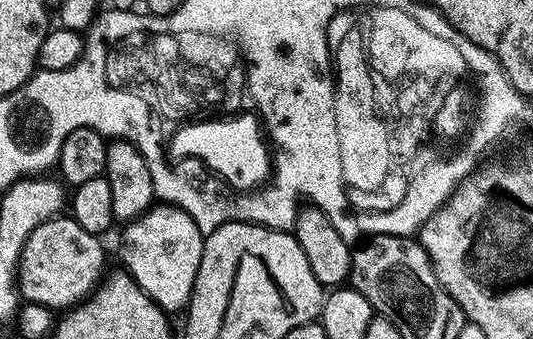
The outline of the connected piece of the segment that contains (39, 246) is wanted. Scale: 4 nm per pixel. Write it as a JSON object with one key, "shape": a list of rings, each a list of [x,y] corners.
{"shape":[[[62,215],[56,221],[48,221],[41,225],[35,231],[35,235],[27,239],[27,247],[21,256],[19,292],[22,298],[30,305],[42,305],[54,311],[68,311],[82,305],[97,292],[106,276],[105,243],[102,238],[83,231],[83,227],[79,227],[79,223],[69,215]]]}

